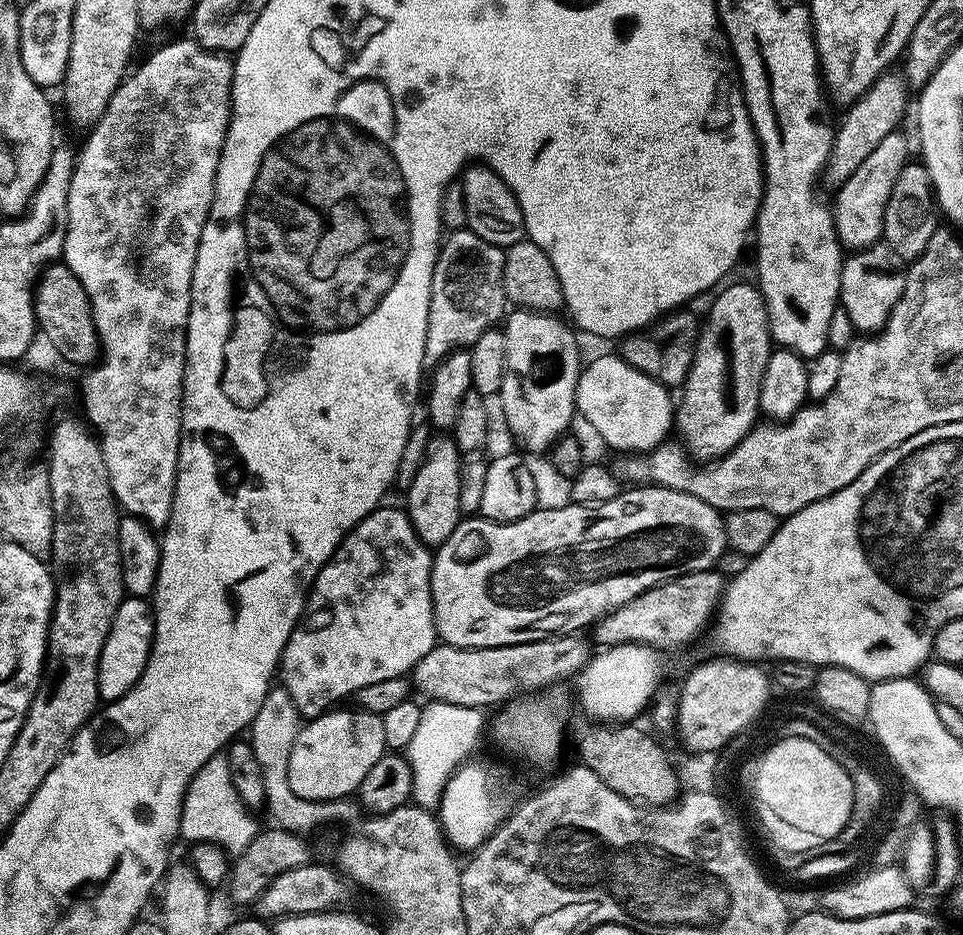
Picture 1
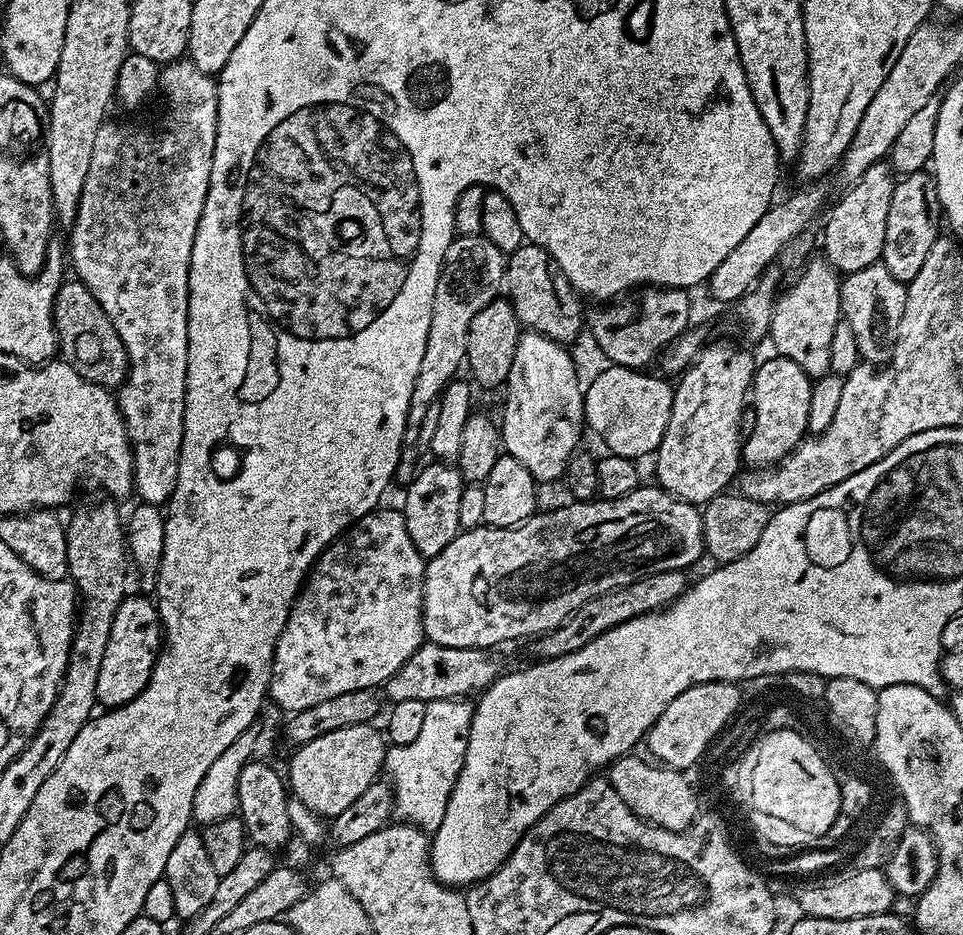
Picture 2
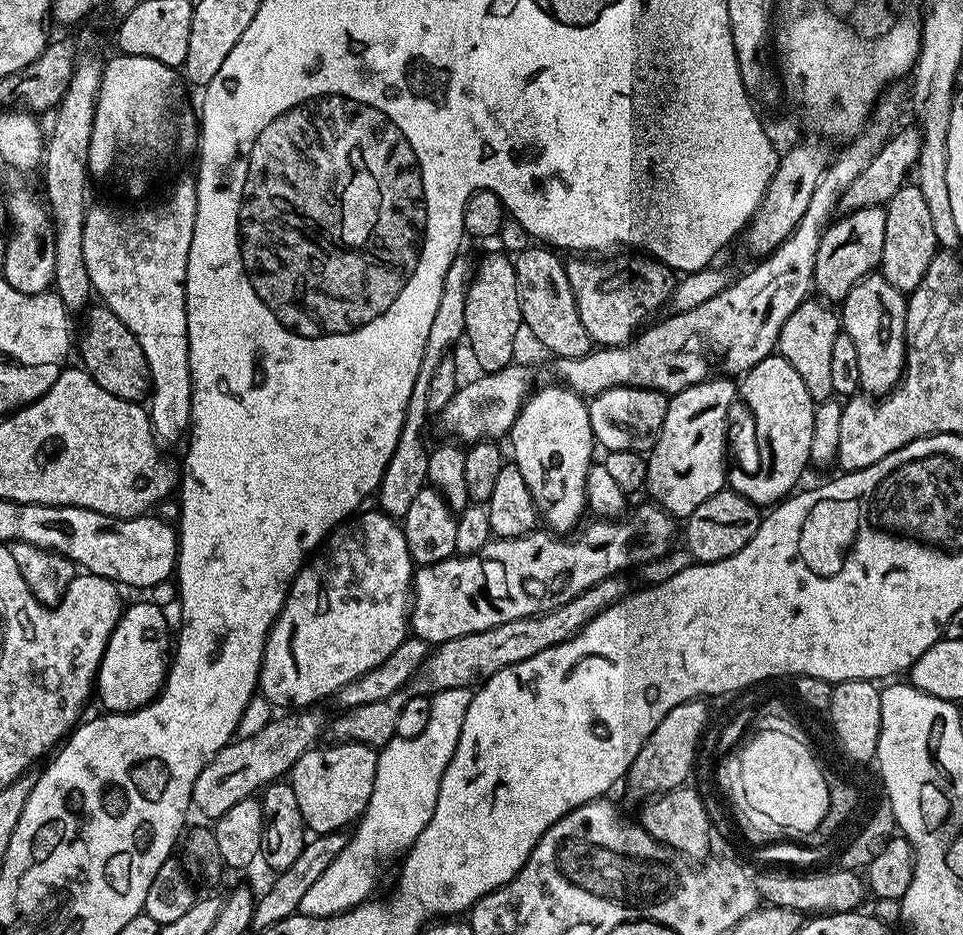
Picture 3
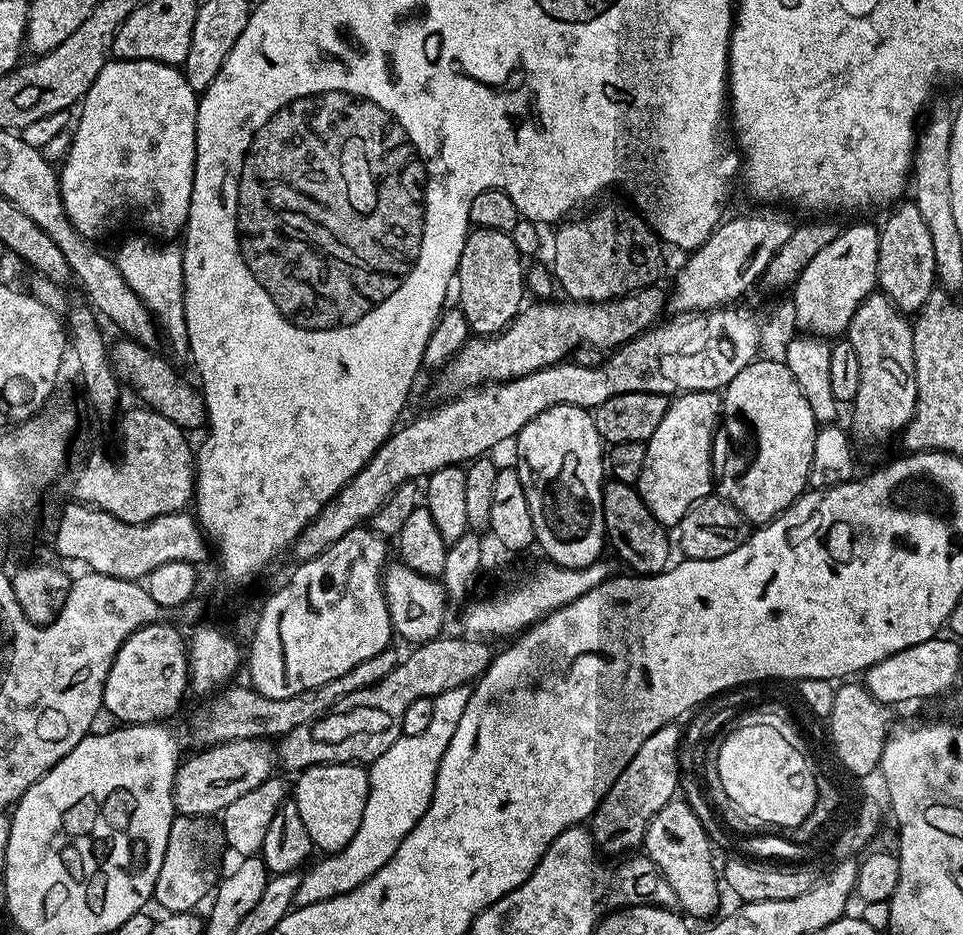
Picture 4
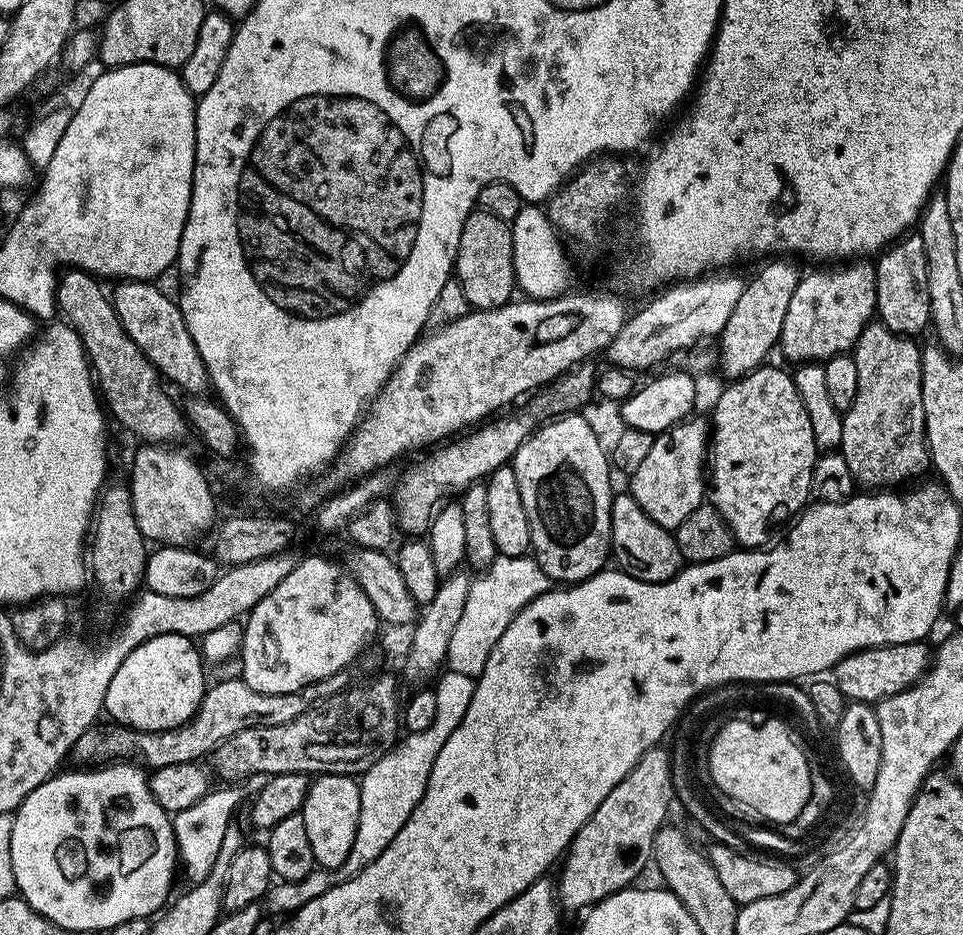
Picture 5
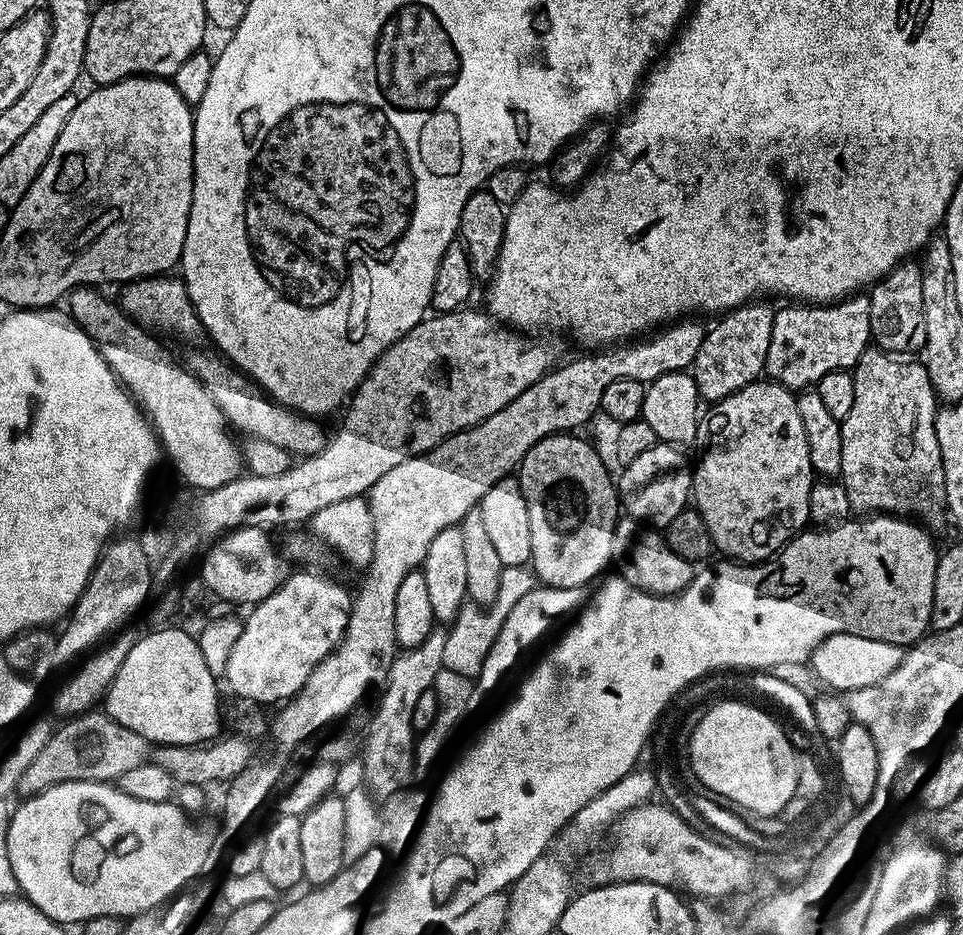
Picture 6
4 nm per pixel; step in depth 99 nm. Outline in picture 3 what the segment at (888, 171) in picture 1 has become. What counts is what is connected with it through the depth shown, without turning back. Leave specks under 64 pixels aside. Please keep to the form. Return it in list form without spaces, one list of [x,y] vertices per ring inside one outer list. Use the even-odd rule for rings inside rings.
[[[883,207],[860,209],[854,214],[833,219],[824,229],[824,237],[818,246],[812,279],[815,291],[820,291],[819,295],[825,301],[843,302],[857,280],[873,275],[879,269],[882,242],[886,242],[886,214]]]

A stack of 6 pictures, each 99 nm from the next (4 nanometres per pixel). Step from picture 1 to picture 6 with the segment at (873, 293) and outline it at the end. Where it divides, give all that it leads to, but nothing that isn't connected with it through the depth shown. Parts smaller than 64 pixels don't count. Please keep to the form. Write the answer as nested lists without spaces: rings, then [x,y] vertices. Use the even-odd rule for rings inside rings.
[[[869,346],[858,358],[856,367],[851,369],[854,378],[854,407],[846,418],[840,421],[842,430],[842,470],[839,479],[846,490],[846,498],[850,498],[852,512],[856,514],[891,514],[893,516],[903,516],[905,518],[915,518],[925,525],[940,524],[946,520],[946,478],[942,470],[942,450],[938,446],[938,434],[936,433],[936,414],[938,411],[938,397],[934,386],[930,382],[930,374],[926,366],[916,358],[901,358],[899,355],[883,352],[880,348]]]

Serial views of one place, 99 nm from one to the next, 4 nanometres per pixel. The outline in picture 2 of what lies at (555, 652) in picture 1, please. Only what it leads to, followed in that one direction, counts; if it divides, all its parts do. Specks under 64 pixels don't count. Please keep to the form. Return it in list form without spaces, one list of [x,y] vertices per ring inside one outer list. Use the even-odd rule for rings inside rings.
[[[425,642],[418,650],[414,650],[414,654],[406,658],[404,665],[382,685],[383,695],[385,697],[388,695],[392,704],[398,702],[428,704],[432,700],[475,697],[489,688],[496,677],[501,675],[502,667],[500,668],[499,662],[492,655],[491,651],[482,648],[451,648]]]

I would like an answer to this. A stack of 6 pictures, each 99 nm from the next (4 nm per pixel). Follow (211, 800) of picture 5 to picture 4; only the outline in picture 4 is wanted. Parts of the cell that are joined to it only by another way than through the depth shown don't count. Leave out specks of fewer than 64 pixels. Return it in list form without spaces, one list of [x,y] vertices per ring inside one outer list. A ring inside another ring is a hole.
[[[205,816],[173,817],[170,834],[167,835],[166,854],[163,856],[162,867],[155,879],[153,901],[165,913],[184,913],[195,911],[198,904],[211,895],[218,882],[213,866],[208,860],[212,849],[218,844],[218,830],[214,823]]]

